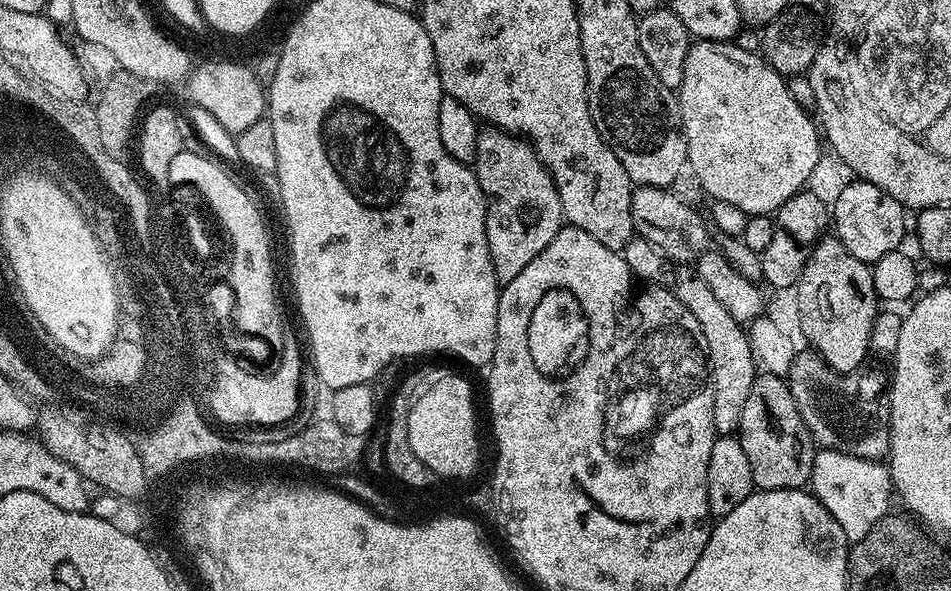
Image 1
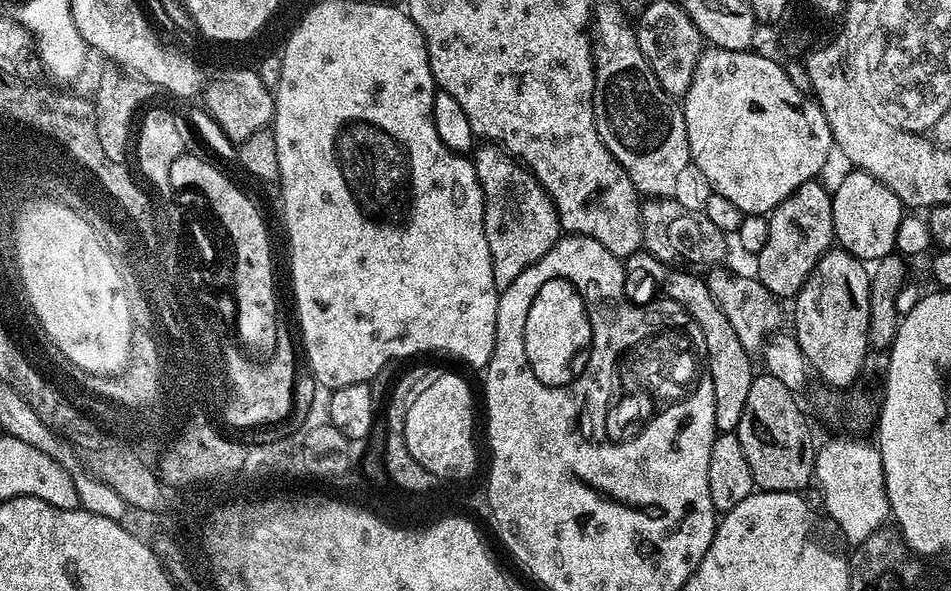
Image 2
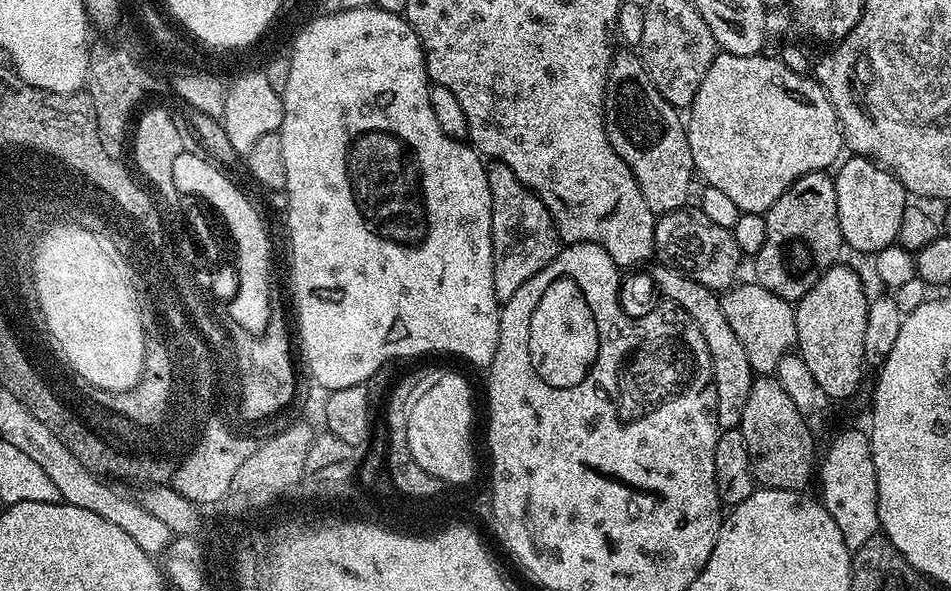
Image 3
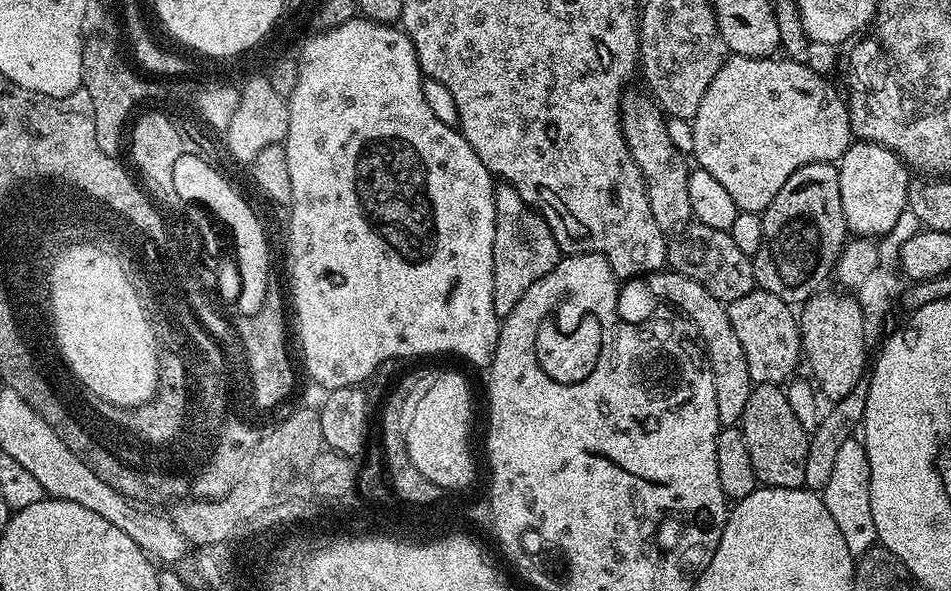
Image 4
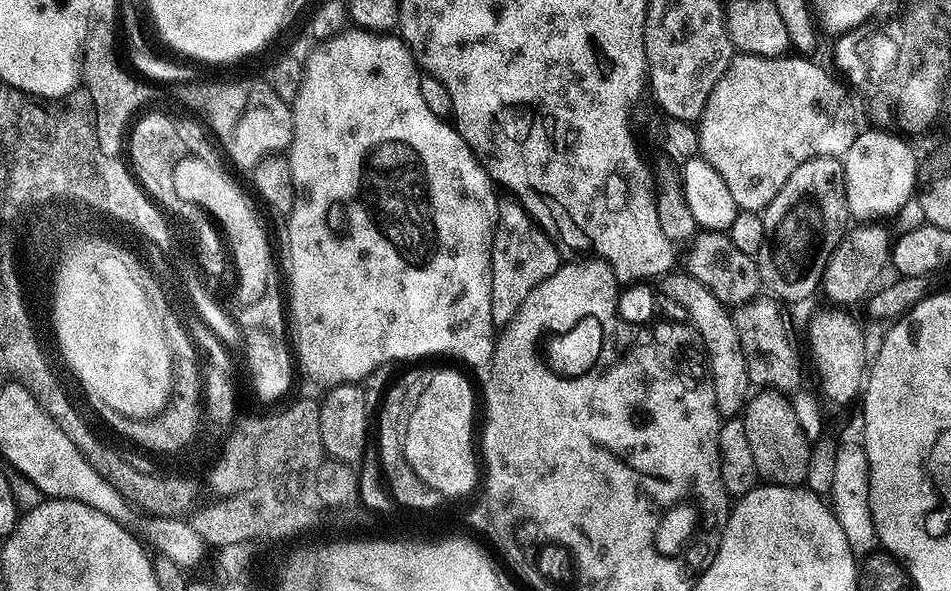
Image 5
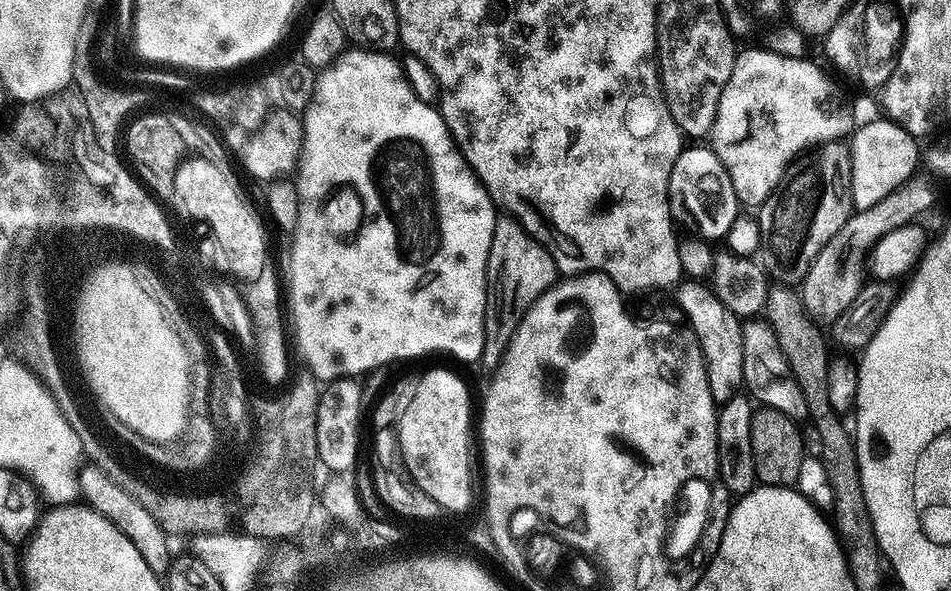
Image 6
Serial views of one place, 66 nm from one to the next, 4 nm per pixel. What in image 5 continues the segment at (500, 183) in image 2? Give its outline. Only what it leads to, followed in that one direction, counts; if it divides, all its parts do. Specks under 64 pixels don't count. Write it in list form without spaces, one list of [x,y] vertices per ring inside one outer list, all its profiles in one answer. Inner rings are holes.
[[[515,198],[501,199],[496,206],[496,223],[492,230],[492,289],[490,314],[496,326],[506,326],[518,314],[522,302],[530,298],[534,286],[546,282],[562,263],[561,249],[555,240],[540,229],[532,215]]]

